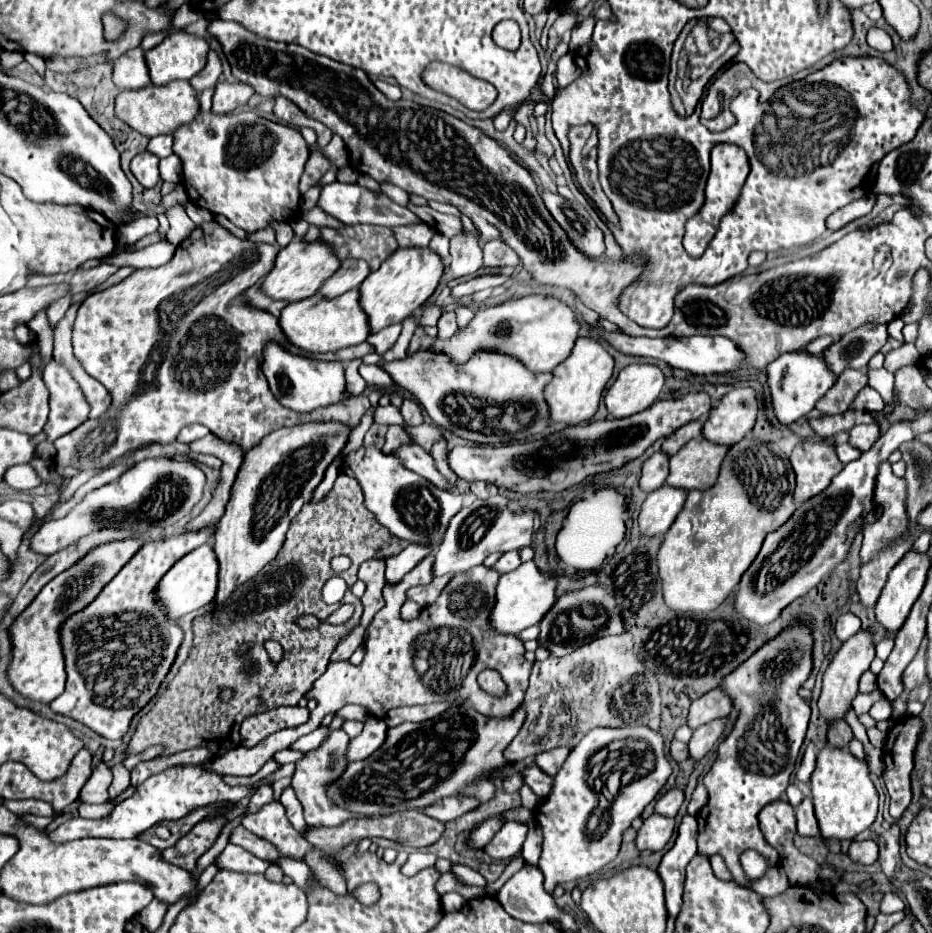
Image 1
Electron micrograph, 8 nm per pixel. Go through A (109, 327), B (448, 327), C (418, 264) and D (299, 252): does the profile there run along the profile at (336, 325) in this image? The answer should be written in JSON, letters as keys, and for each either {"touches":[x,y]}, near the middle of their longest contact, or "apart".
{"A":{"touches":[282,330]},"B":"apart","C":{"touches":[364,310]},"D":{"touches":[303,299]}}

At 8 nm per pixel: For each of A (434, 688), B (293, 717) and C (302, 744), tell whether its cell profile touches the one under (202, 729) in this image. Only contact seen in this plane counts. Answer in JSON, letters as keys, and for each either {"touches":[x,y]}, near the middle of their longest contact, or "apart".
{"A":{"touches":[316,679]},"B":{"touches":[266,710]},"C":"apart"}

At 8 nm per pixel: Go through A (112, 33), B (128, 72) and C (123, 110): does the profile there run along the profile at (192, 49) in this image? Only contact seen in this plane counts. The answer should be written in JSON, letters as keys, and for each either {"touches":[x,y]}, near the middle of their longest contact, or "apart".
{"A":"apart","B":{"touches":[147,67]},"C":{"touches":[170,81]}}

